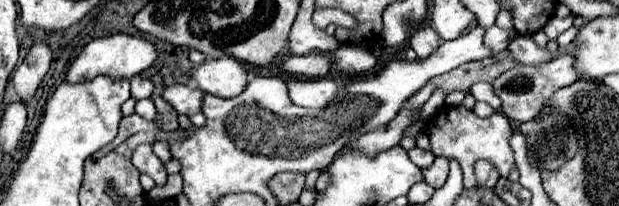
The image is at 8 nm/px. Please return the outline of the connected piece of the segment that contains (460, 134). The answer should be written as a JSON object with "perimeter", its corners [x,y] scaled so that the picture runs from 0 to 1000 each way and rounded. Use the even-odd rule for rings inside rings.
{"perimeter":[[[746,515],[714,524],[688,592],[688,660],[695,670],[695,738],[701,757],[724,757],[743,796],[750,835],[750,913],[772,903],[772,864],[766,835],[766,796],[772,777],[788,777],[814,864],[821,859],[824,816],[830,806],[830,728],[821,689],[827,660],[827,621],[821,573],[814,573],[808,544],[795,553],[792,573],[772,573],[766,544]]]}

